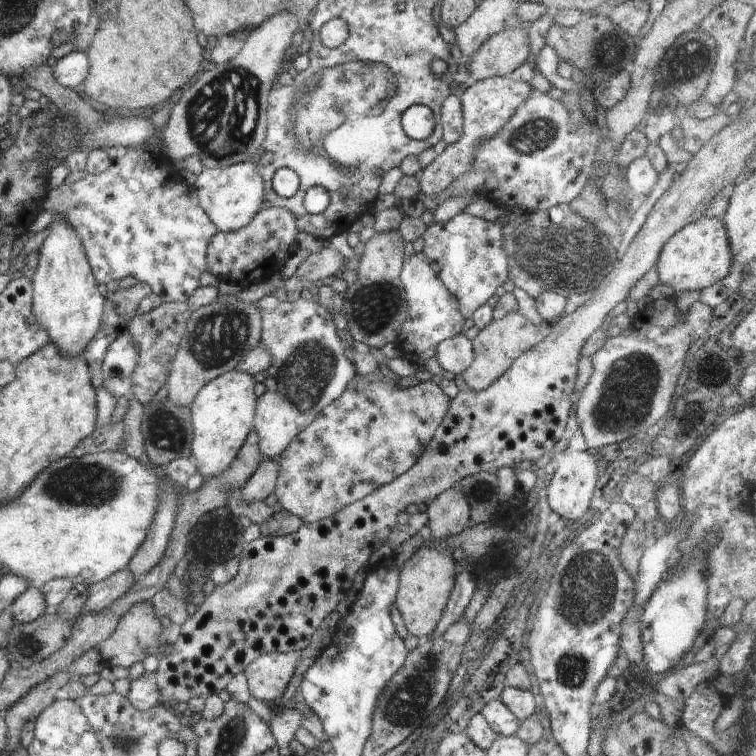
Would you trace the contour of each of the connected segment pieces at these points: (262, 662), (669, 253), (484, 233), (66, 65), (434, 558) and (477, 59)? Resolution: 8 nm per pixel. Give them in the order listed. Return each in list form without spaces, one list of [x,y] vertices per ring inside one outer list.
[[[294,651],[289,653],[270,653],[263,654],[256,658],[246,666],[243,672],[247,676],[247,683],[251,692],[251,696],[261,700],[262,702],[278,701],[282,704],[282,696],[290,678],[294,674],[295,668],[300,661],[301,651]]]
[[[701,216],[664,244],[657,262],[659,281],[674,291],[702,290],[720,282],[735,267],[727,230],[718,218]]]
[[[464,210],[444,224],[427,226],[422,233],[423,252],[428,264],[446,290],[458,300],[465,320],[472,318],[474,311],[490,300],[498,286],[509,280],[509,259],[505,252],[502,228],[496,221],[472,216]]]
[[[74,50],[57,60],[53,68],[54,80],[70,89],[76,88],[88,76],[89,62],[86,51]]]
[[[434,546],[418,548],[401,566],[395,602],[412,636],[423,641],[428,634],[434,632],[454,588],[455,576],[458,573],[456,568],[452,552],[447,552],[444,548],[438,550]]]
[[[508,28],[494,34],[472,55],[467,65],[475,81],[509,76],[529,59],[530,44],[525,28]]]

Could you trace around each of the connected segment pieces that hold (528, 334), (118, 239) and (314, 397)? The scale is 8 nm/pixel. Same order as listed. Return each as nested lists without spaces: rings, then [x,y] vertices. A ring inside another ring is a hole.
[[[519,311],[506,314],[504,318],[493,320],[486,328],[480,329],[479,334],[476,334],[476,337],[471,340],[474,360],[464,372],[461,372],[462,380],[474,392],[488,388],[494,380],[498,380],[512,366],[512,362],[520,354],[524,354],[526,350],[540,344],[545,339],[546,333],[543,327],[539,328],[534,322],[524,318]]]
[[[129,149],[124,151],[113,163],[108,167],[106,172],[100,174],[90,174],[84,171],[70,171],[64,182],[56,189],[48,189],[44,197],[43,210],[48,212],[66,214],[65,221],[68,226],[72,226],[74,234],[80,238],[82,246],[84,246],[84,254],[88,259],[88,264],[92,267],[97,284],[108,284],[111,281],[120,281],[126,276],[134,276],[140,283],[146,283],[150,286],[152,293],[162,298],[164,303],[179,302],[185,303],[190,294],[194,294],[199,286],[200,274],[206,270],[206,248],[210,244],[210,240],[217,232],[216,225],[210,220],[210,217],[204,212],[198,200],[198,194],[194,187],[188,186],[188,183],[175,169],[174,165],[168,158],[164,157],[160,152],[150,153],[146,149]]]
[[[268,295],[261,298],[256,306],[261,316],[261,341],[268,347],[272,364],[264,372],[265,391],[262,396],[257,397],[253,429],[258,434],[260,452],[266,459],[276,460],[288,448],[290,441],[296,438],[325,406],[334,402],[346,390],[357,372],[352,361],[352,351],[337,332],[331,312],[315,300],[310,300],[310,296],[282,302],[276,296]]]

